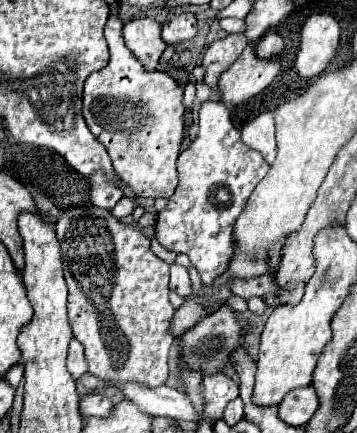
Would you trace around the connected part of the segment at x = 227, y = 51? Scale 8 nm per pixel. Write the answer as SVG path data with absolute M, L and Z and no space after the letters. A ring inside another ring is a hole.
M229 34L227 38L215 40L209 44L209 48L203 54L201 66L205 68L205 84L217 94L217 82L219 76L237 60L243 46L247 46L247 40L243 34Z

